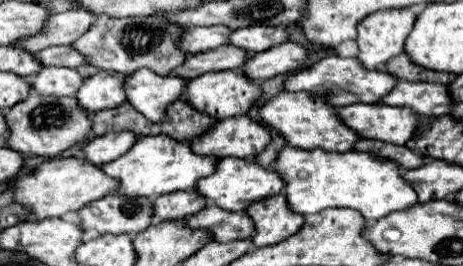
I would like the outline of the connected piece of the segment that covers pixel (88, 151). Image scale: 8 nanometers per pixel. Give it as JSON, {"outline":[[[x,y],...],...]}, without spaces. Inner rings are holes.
{"outline":[[[127,131],[107,133],[103,137],[89,139],[83,145],[81,153],[83,153],[85,161],[89,161],[93,165],[101,165],[105,161],[113,161],[115,157],[121,157],[123,153],[127,153],[135,141],[137,141],[137,137]]]}

